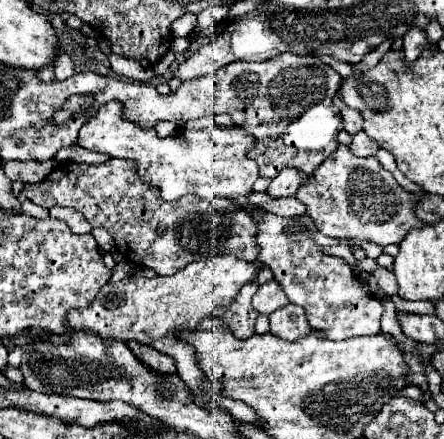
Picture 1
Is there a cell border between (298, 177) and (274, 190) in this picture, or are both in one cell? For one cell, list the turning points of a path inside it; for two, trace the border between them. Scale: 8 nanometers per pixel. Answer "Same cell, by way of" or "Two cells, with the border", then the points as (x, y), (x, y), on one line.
Same cell, by way of (283, 180)

